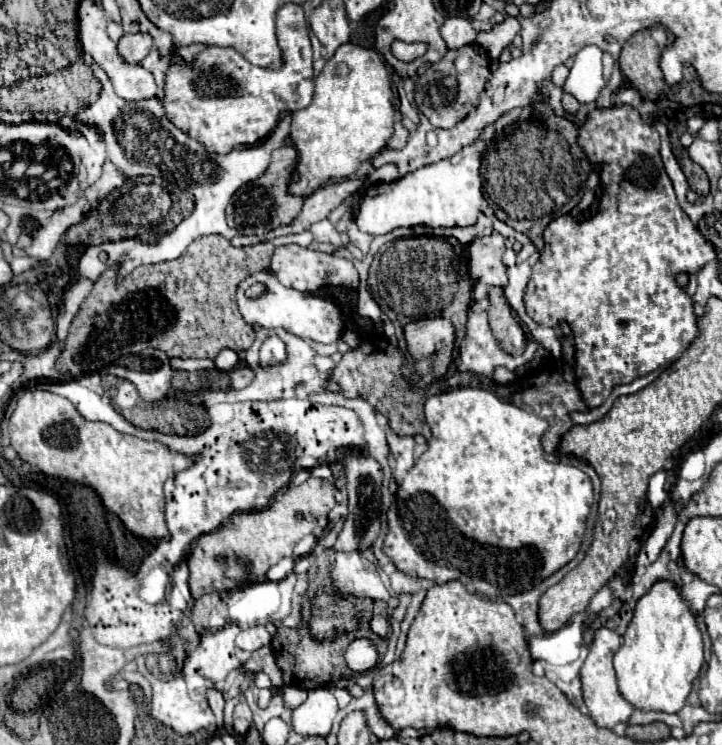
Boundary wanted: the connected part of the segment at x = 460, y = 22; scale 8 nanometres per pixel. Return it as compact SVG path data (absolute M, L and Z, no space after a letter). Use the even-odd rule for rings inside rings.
M463 17L447 19L441 27L441 37L445 39L449 49L459 49L463 45L473 45L477 39L477 31Z

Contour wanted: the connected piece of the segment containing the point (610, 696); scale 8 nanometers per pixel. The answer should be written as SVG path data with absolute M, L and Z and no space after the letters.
M601 627L595 633L595 639L593 639L593 643L589 647L589 657L585 659L585 663L581 667L581 683L583 683L585 705L589 709L589 715L595 721L595 725L605 727L605 729L613 729L617 723L627 723L629 717L635 711L635 707L617 689L613 657L615 657L619 647L621 647L621 637L615 631L607 629L607 627Z

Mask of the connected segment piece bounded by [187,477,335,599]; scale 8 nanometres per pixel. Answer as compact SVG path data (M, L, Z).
M309 477L303 485L289 485L285 491L275 495L273 505L255 513L237 513L221 529L199 537L193 551L187 556L189 589L194 599L213 591L230 591L241 585L253 583L259 575L265 575L269 567L279 563L283 557L293 555L295 543L309 535L319 517L327 517L329 509L335 507L333 481L321 481Z

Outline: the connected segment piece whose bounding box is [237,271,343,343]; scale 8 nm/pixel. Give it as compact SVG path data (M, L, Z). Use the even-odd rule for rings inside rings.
M269 271L255 273L255 275L251 275L251 277L247 277L245 281L239 283L237 305L239 305L239 311L241 311L243 319L249 325L261 325L265 329L283 327L283 329L299 335L299 337L309 337L309 339L319 341L319 343L335 343L341 337L341 331L343 331L341 313L339 313L339 307L335 303L331 303L327 299L321 299L321 297L305 295L305 293L301 293L297 289L291 289L291 287L285 287ZM255 283L263 283L263 285L267 285L267 289L263 291L263 295L251 299L251 297L245 295L245 291Z

